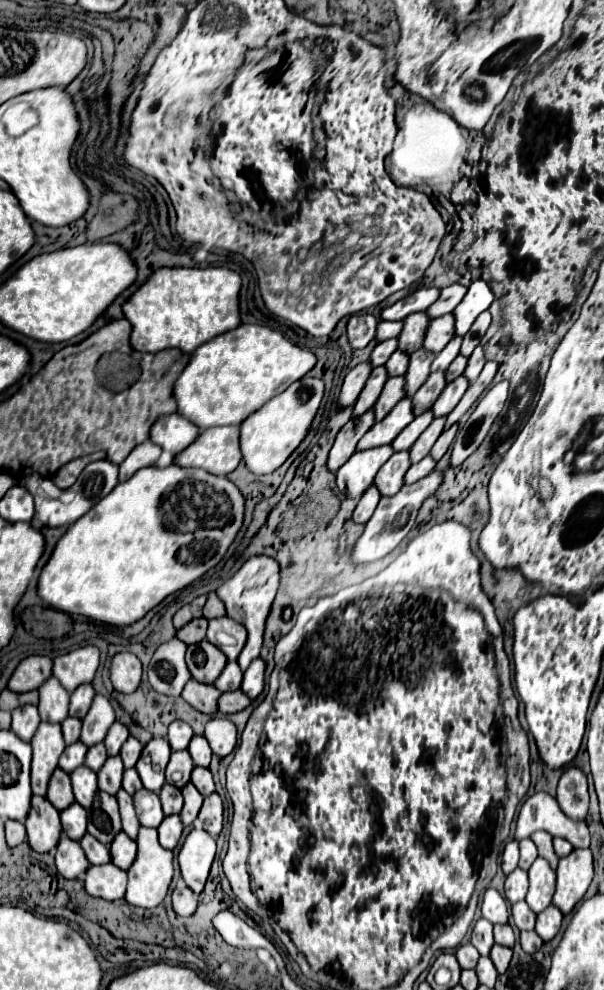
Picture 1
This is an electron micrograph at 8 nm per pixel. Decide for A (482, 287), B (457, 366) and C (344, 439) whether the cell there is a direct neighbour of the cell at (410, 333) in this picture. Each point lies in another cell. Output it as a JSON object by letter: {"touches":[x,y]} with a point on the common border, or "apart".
{"A":"apart","B":"apart","C":"apart"}

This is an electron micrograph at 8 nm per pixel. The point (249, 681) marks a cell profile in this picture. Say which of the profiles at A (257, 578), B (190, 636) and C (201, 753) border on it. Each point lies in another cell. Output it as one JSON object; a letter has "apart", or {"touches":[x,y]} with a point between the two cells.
{"A":{"touches":[251,663]},"B":"apart","C":"apart"}

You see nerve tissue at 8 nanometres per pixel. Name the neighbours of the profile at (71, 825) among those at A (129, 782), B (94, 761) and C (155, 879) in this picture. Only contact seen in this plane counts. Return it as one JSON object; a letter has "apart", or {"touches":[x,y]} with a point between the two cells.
{"A":"apart","B":"apart","C":"apart"}

